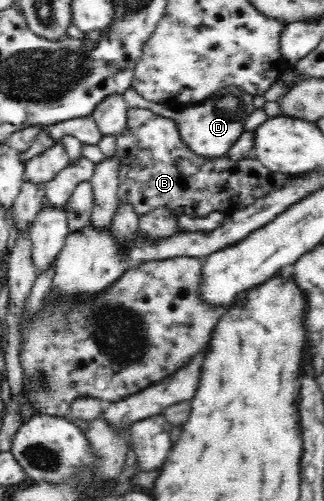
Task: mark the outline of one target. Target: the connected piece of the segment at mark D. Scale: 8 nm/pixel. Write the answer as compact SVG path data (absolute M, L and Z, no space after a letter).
M132 87L124 91L122 97L129 109L149 109L156 115L171 119L175 122L181 140L185 142L185 147L189 148L193 155L201 156L207 160L216 160L225 156L233 143L239 139L239 136L244 132L243 122L256 109L253 102L254 96L238 91L237 88L229 88L227 92L220 94L220 96L213 97L195 108L183 107L180 109L167 109L164 104L148 101L139 96Z

